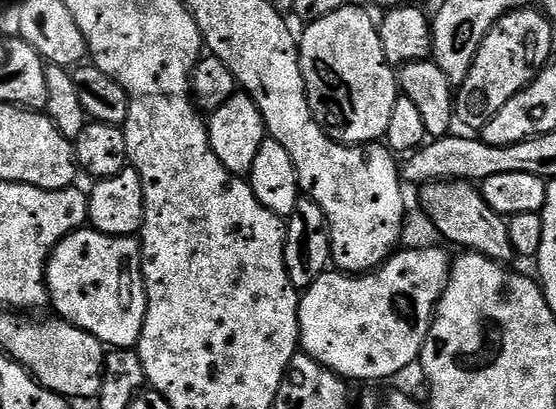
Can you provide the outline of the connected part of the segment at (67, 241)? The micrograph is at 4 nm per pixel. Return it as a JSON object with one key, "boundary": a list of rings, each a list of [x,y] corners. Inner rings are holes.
{"boundary":[[[83,226],[76,232],[70,232],[54,247],[50,261],[46,263],[46,290],[50,294],[50,304],[57,315],[70,324],[84,329],[96,337],[103,346],[115,348],[134,348],[142,333],[142,323],[146,320],[146,283],[142,277],[142,245],[133,236],[109,236],[103,232],[94,231],[93,227]]]}

